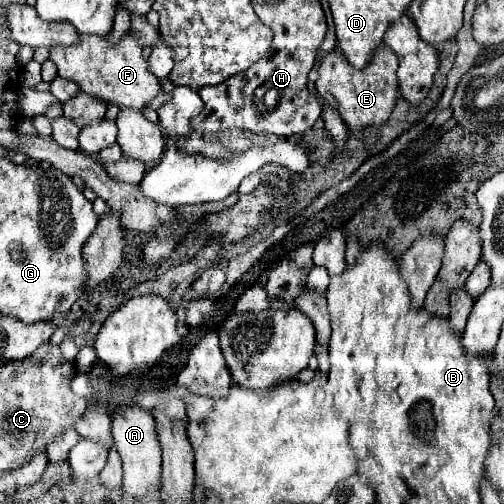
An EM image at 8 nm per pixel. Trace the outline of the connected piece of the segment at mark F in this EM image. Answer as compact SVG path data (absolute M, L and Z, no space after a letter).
M130 30L116 44L110 42L110 36L80 36L80 44L50 48L50 60L58 68L58 76L70 78L78 82L80 90L100 96L100 100L114 102L120 108L136 108L142 110L154 96L162 94L158 86L158 78L148 72L148 64L142 56L142 46L138 44L138 36Z

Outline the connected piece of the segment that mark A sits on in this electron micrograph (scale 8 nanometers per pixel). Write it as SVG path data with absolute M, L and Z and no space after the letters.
M126 408L112 414L112 438L124 466L124 490L134 498L148 496L160 484L160 442L156 434L156 420L150 410Z

